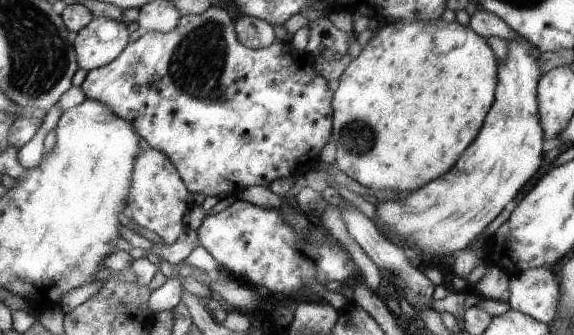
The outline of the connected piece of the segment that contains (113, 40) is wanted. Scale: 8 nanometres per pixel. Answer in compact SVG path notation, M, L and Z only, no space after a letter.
M93 18L75 34L77 60L87 72L109 64L129 45L129 30L120 20Z

